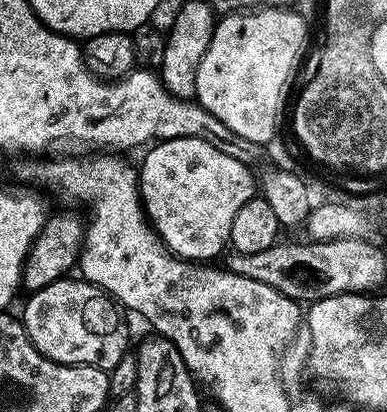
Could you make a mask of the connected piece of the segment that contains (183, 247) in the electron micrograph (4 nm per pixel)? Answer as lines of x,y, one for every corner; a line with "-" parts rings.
187,136
162,140
153,143
148,150
144,161
138,164
138,175
140,203
144,206
144,214
148,217
149,224
155,228
156,235
173,256
189,262
215,261
212,259
228,244
234,214
238,214
238,210
242,210
242,206
257,195
257,177
256,180
252,177
245,161
230,158
230,154
222,154
222,150
214,150
214,146
210,146
210,142
202,142
202,138

